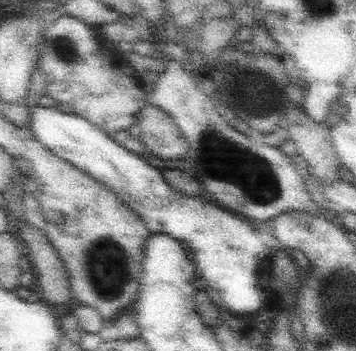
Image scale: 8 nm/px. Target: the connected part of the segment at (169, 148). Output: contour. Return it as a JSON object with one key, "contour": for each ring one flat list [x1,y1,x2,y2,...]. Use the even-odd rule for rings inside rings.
{"contour":[[147,103,139,111,141,127,141,141,161,159,177,159,187,153,187,139,181,135,181,129,171,119,171,115,163,109,157,109,157,105]]}

